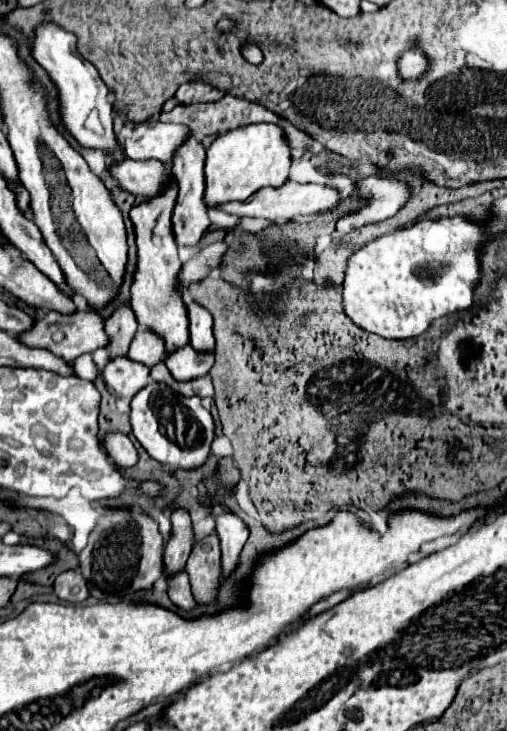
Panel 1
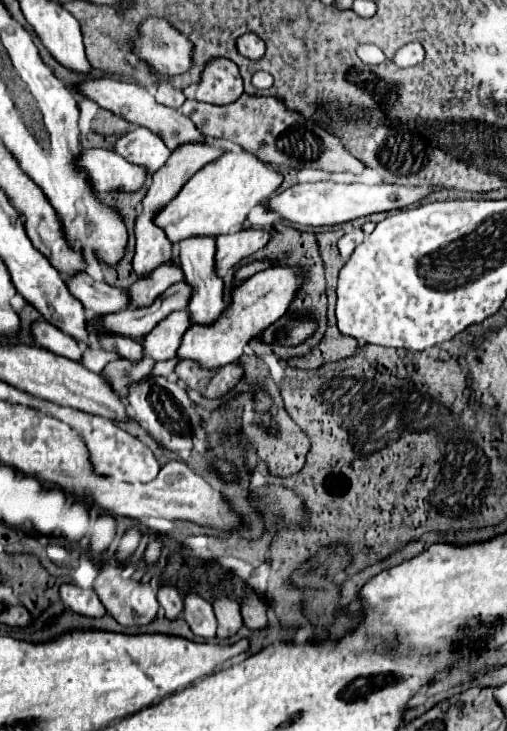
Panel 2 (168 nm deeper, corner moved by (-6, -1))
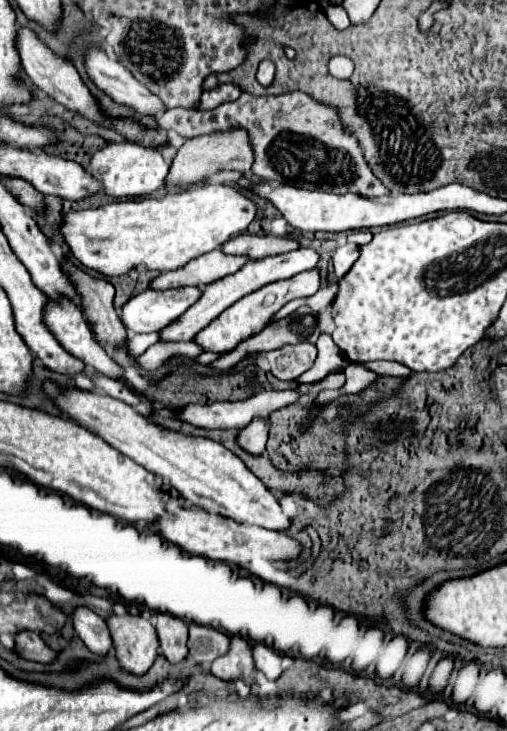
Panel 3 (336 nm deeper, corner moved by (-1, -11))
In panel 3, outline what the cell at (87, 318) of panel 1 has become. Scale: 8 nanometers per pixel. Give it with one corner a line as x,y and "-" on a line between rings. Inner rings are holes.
239,233
237,237
229,239
221,245
225,255
245,255
249,259
263,259
269,255
281,255
297,249
299,243
289,237
271,237
271,235
251,235

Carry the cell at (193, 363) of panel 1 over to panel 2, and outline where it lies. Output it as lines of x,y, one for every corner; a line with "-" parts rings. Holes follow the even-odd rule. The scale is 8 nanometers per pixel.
274,267
256,273
232,291
232,303
226,311
222,311
222,317
218,317
218,321
214,321
212,325
192,325
186,331
178,355
182,359
194,359
206,369
216,369
226,363
238,361
244,353
244,345
288,311
304,281
306,279
302,267

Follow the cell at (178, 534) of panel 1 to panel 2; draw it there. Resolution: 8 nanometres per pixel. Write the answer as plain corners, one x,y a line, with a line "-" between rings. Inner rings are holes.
162,585
158,589
158,603
164,609
166,619
170,619
170,621
174,621
184,609
184,597
180,595
180,591
176,587
170,587
170,585

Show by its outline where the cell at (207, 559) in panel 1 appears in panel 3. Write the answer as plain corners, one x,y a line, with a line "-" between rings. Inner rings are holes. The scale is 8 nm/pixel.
231,635
229,651
211,663
211,671
219,679
245,679
247,685
253,685
253,657
249,641
239,635

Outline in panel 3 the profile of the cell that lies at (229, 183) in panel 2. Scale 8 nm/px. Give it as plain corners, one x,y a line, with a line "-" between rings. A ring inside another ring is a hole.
205,185
187,189
181,193
167,193
159,199
155,197
143,197
143,199
131,199
131,201
117,201
109,203
97,209
87,211
73,211
65,215
63,219
63,237
67,245
71,247
75,259
87,267
95,269
103,275
123,275
131,267
145,265
147,269
155,271
171,271
181,265
185,265
189,259
195,259
203,253
213,251
221,243
229,241
233,235
245,231
249,223
255,219
257,205
239,189
231,185

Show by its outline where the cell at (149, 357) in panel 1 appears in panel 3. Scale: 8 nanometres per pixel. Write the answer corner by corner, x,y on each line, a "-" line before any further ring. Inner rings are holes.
295,249
295,251
283,253
283,255
275,255
275,257
265,257
265,259
259,259
259,261
247,261
239,271
235,271
235,273
231,273
227,277
221,277
221,279
213,281
213,283
207,283
205,289
203,289
203,295
197,299
197,303
193,303
173,323
163,327
161,333
159,333
159,339
161,341
179,341
179,339
181,341
191,341
193,335
197,335
197,331
207,327
217,315
221,315
227,307
237,303
241,297
249,295
251,291
257,291
259,287
263,287
267,283
287,279
287,277
293,277
293,275
297,275
301,271
313,269
317,265
317,261
319,261
319,255
313,249

